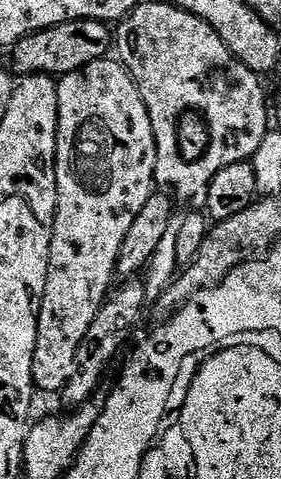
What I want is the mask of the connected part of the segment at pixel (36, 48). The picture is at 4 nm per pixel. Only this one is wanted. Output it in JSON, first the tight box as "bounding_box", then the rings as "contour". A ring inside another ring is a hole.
{"bounding_box":[16,19,115,77],"contour":[[[75,19],[60,23],[58,27],[48,27],[36,35],[28,35],[16,44],[17,59],[30,73],[44,73],[60,77],[71,71],[79,71],[96,59],[104,59],[114,50],[115,35],[109,32],[110,24],[100,19]]]}

